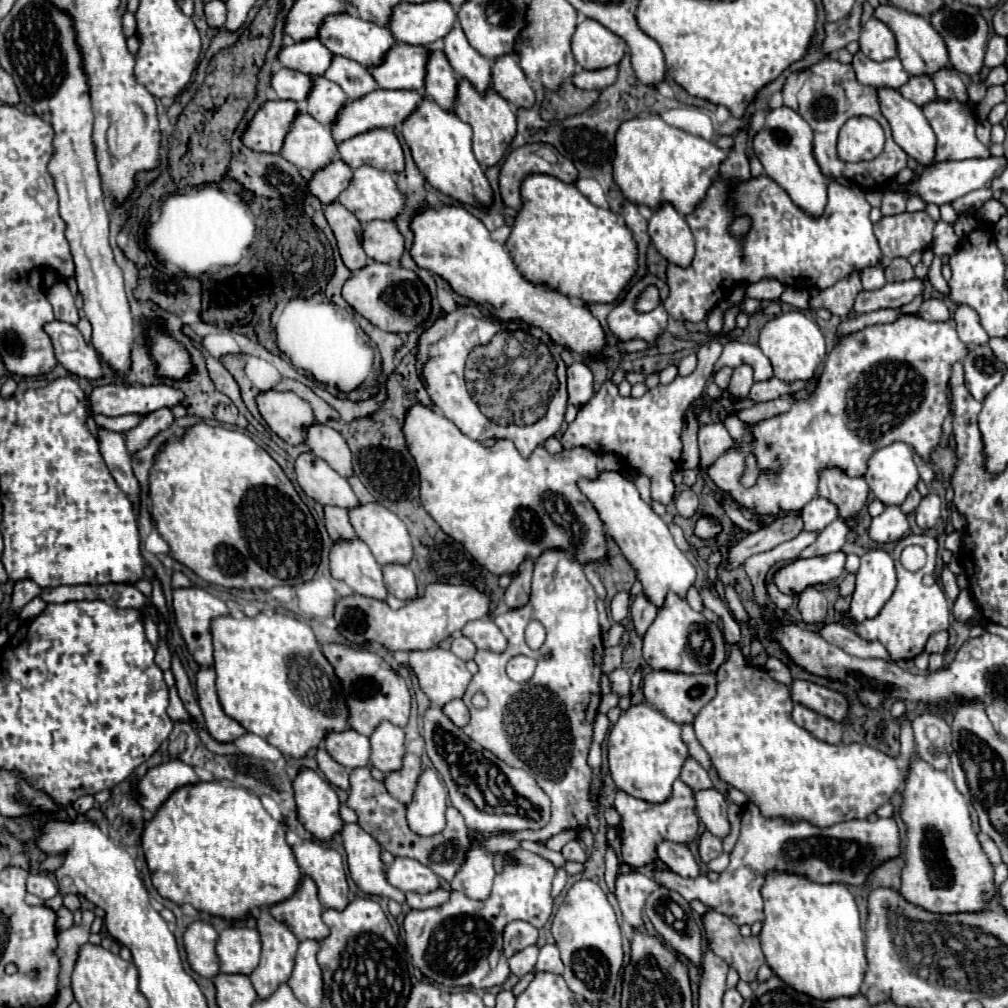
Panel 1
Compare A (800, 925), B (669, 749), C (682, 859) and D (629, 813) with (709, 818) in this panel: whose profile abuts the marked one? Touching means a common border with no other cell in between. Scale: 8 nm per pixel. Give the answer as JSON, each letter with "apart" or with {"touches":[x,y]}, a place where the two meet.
{"A":"apart","B":"apart","C":"apart","D":{"touches":[696,809]}}

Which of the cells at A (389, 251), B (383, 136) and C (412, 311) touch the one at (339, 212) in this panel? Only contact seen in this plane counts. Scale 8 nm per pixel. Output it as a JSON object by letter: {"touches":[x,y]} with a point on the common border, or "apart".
{"A":{"touches":[362,243]},"B":"apart","C":{"touches":[362,267]}}

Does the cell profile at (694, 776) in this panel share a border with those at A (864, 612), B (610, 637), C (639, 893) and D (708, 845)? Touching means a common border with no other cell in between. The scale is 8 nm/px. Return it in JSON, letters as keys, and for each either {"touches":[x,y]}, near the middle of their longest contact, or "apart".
{"A":"apart","B":"apart","C":"apart","D":"apart"}

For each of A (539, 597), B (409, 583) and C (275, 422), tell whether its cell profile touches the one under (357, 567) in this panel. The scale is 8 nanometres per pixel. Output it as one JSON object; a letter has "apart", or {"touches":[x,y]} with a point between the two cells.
{"A":"apart","B":{"touches":[384,581]},"C":"apart"}

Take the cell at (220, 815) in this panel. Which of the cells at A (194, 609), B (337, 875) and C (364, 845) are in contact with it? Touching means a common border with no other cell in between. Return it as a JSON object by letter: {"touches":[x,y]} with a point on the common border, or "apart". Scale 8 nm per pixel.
{"A":"apart","B":{"touches":[297,861]},"C":"apart"}

